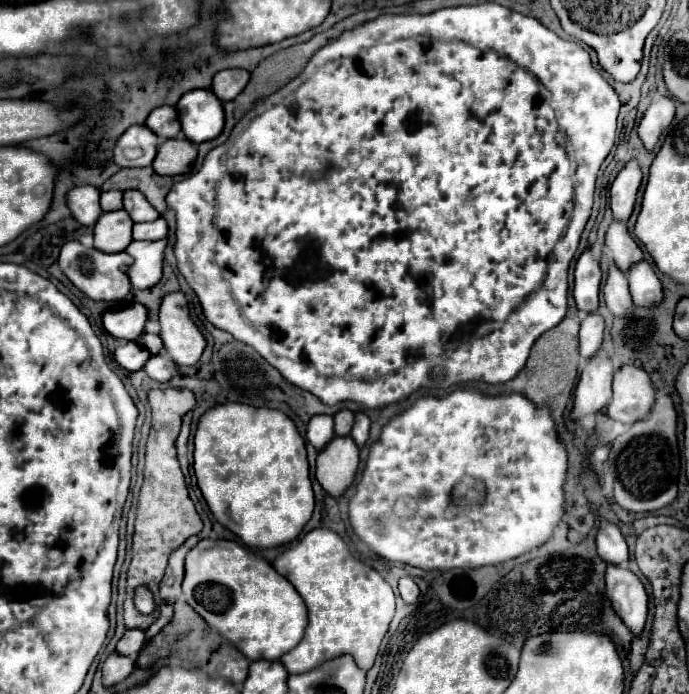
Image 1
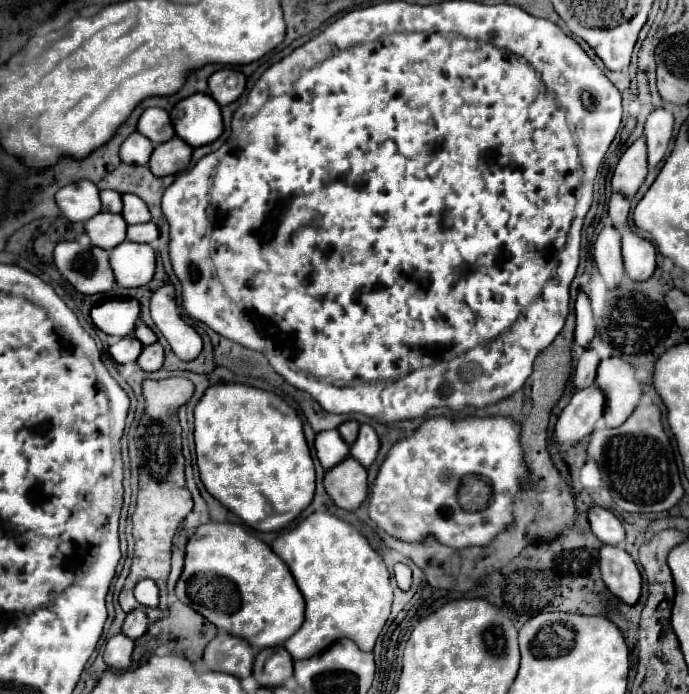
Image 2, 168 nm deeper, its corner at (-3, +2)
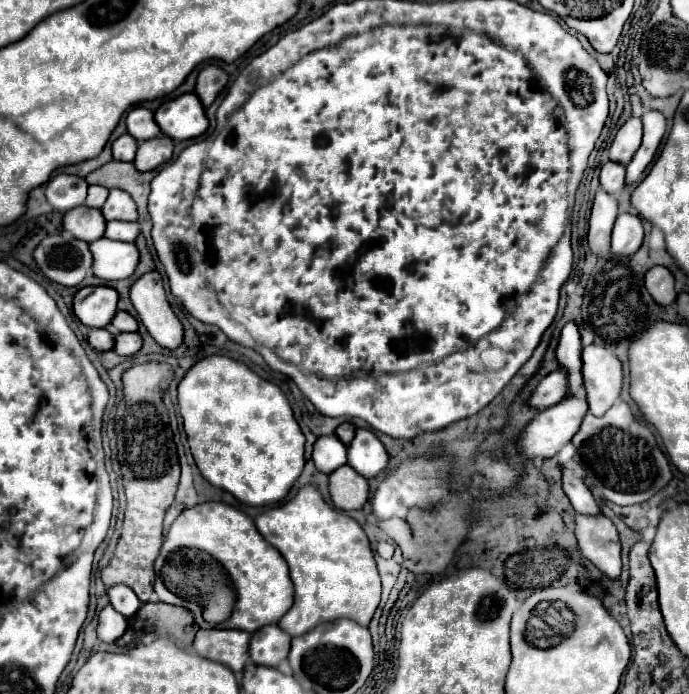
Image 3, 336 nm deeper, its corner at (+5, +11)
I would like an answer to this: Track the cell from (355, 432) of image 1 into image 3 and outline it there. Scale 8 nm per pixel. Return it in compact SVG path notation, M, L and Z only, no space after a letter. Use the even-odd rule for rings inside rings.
M356 430L356 438L348 446L348 464L366 480L376 478L388 466L388 452L384 444L370 430Z

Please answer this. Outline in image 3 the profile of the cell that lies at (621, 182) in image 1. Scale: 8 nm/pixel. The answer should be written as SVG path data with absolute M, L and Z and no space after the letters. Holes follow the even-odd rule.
M640 118L626 120L616 132L616 138L610 148L610 160L628 164L636 150L640 148L640 142L642 142L642 120Z

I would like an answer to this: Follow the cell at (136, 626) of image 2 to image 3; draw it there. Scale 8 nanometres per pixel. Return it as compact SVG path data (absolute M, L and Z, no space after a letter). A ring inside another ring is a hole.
M116 584L108 588L108 598L110 598L110 604L116 608L116 612L120 612L126 618L134 616L136 610L140 608L140 600L134 596L134 590L124 584Z

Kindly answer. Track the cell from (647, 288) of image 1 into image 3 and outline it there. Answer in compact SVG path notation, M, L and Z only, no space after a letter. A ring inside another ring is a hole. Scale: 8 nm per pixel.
M618 214L616 224L612 228L612 252L618 256L632 256L644 238L644 228L638 216L634 214Z

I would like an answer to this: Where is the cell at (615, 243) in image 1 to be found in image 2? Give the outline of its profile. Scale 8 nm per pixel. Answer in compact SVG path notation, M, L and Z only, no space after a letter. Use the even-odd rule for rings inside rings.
M612 193L610 199L610 223L616 225L616 229L620 229L622 225L628 223L628 211L630 211L630 201L626 197L622 197L620 193Z

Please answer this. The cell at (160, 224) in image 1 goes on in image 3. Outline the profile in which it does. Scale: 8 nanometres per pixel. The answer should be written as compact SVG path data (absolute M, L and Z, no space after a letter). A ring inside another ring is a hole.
M112 220L106 224L106 232L104 236L110 240L122 240L122 242L134 242L138 236L140 228L136 222L120 222L120 220Z

